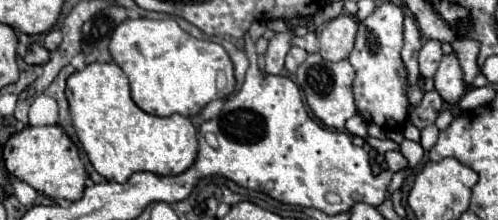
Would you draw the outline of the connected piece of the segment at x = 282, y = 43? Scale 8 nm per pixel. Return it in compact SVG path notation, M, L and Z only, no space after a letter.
M289 29L289 33L277 33L271 41L269 41L269 47L267 47L267 53L265 53L265 59L267 59L267 65L265 65L265 71L271 73L271 75L279 75L283 71L283 61L285 61L285 55L289 51L289 41L293 37L293 29Z

